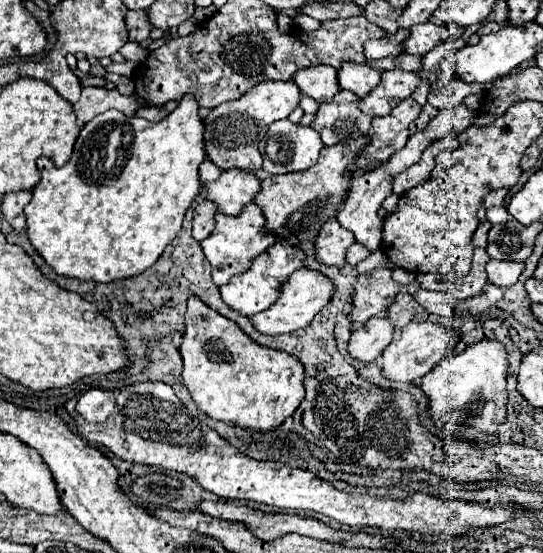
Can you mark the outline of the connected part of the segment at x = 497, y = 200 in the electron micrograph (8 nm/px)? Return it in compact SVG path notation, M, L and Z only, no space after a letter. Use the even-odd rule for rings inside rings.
M494 190L494 192L486 194L484 200L482 200L482 208L488 210L488 208L492 208L492 206L502 206L506 194L508 194L508 190Z

